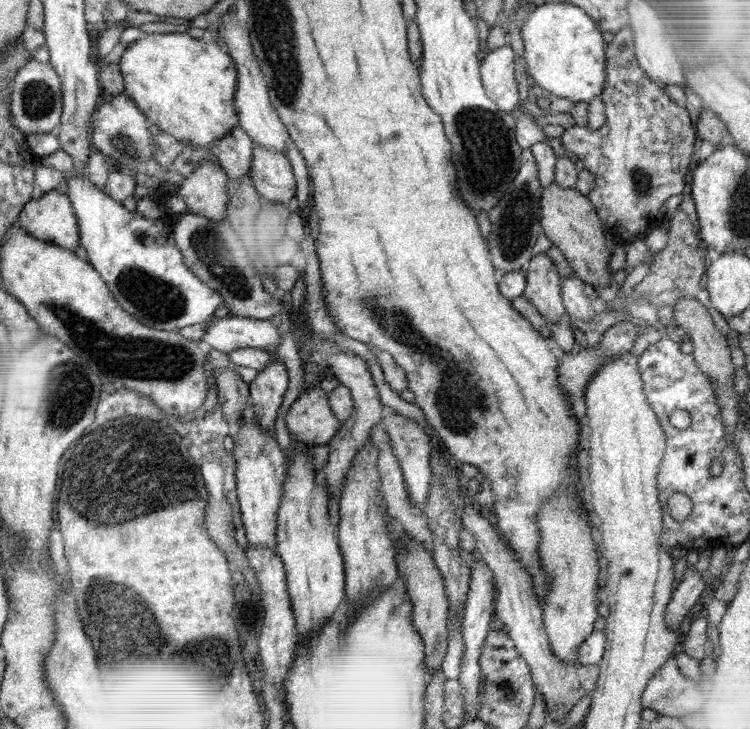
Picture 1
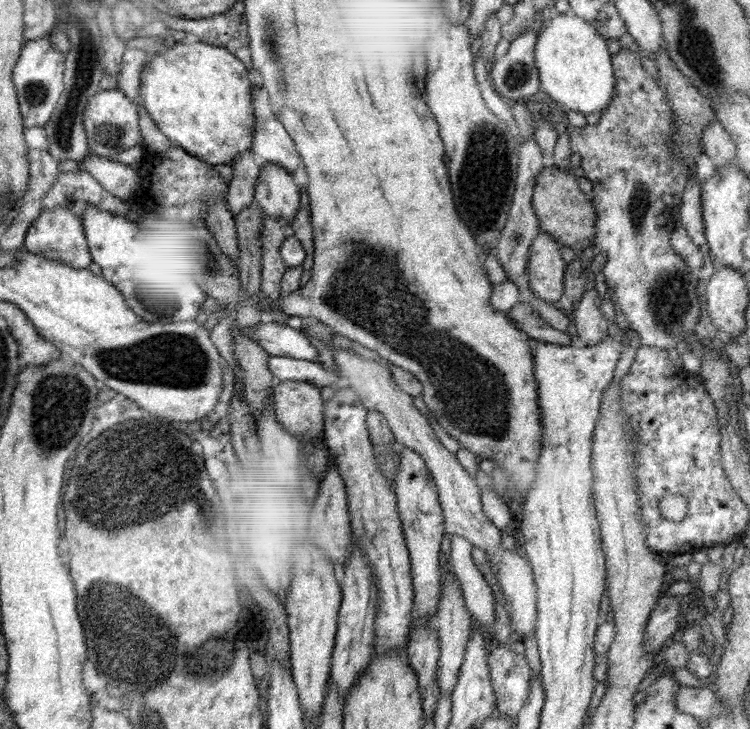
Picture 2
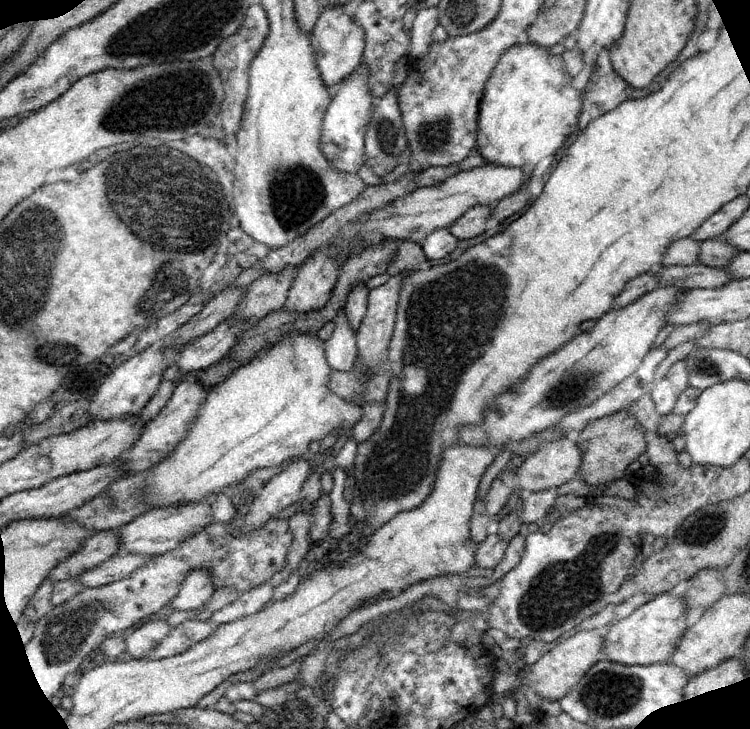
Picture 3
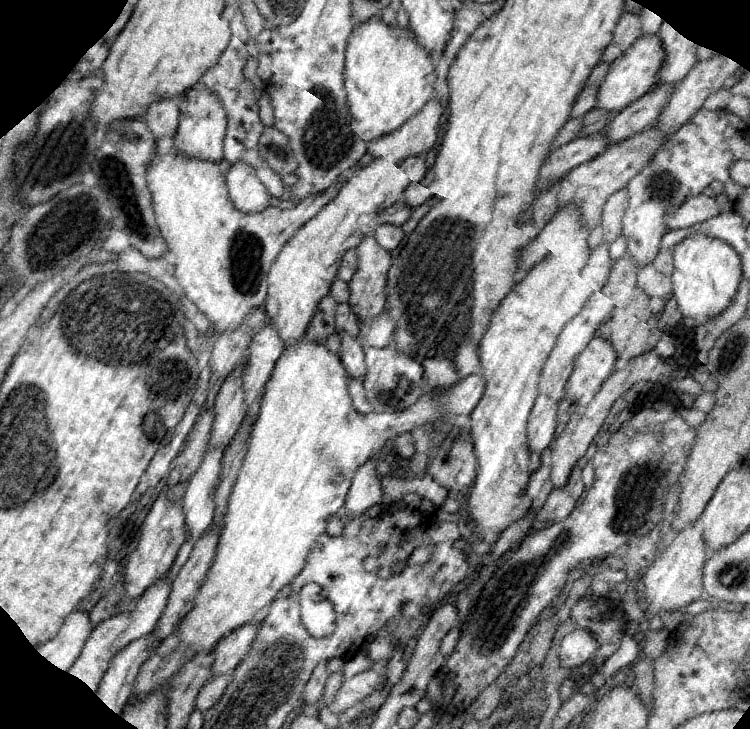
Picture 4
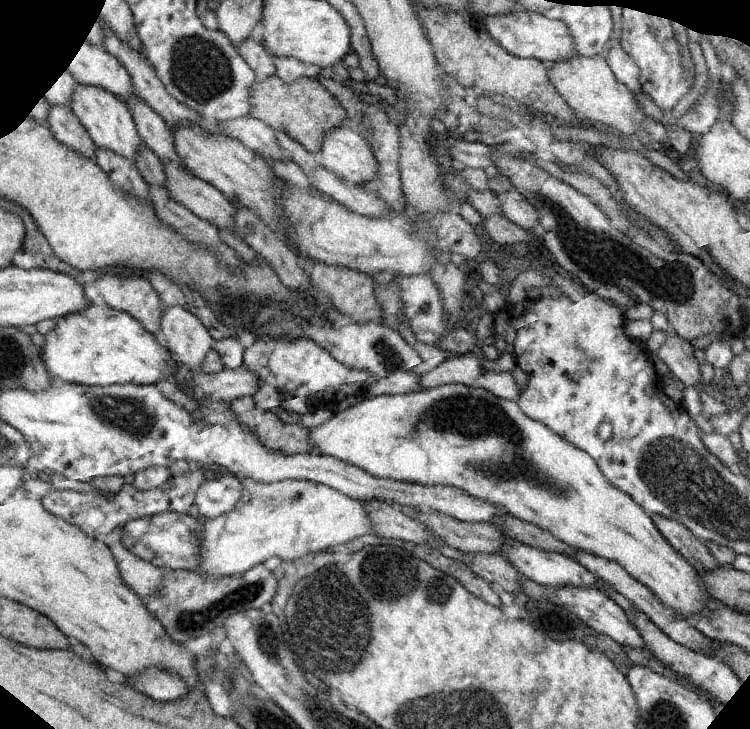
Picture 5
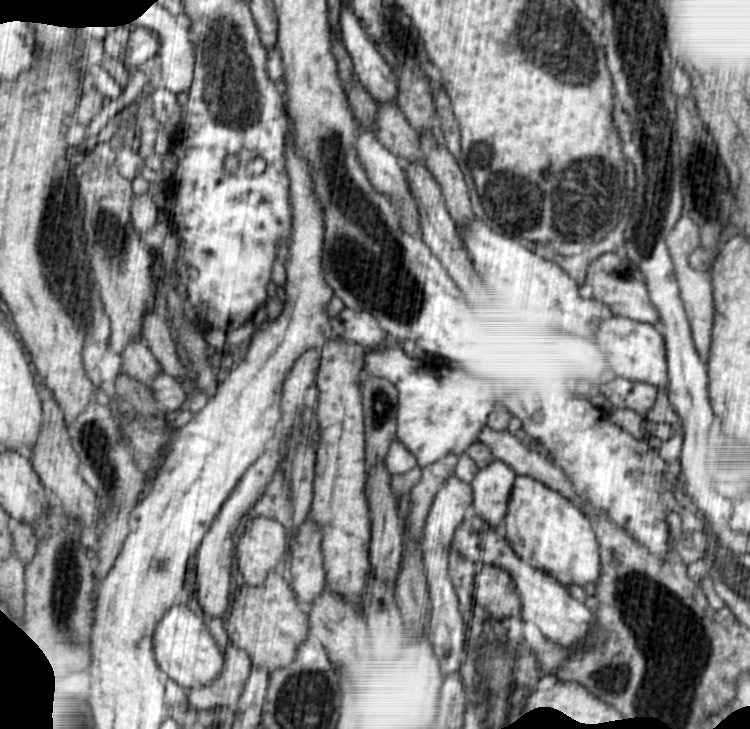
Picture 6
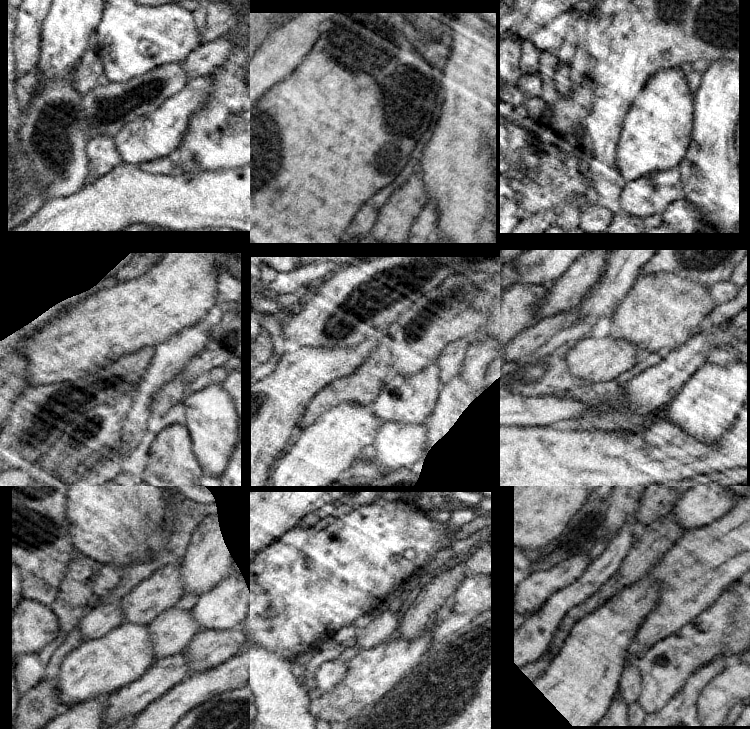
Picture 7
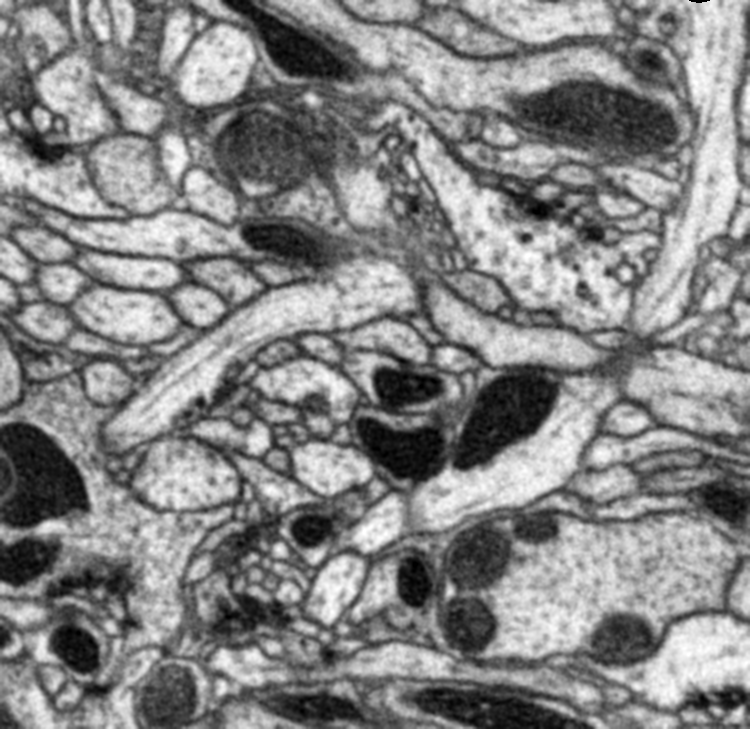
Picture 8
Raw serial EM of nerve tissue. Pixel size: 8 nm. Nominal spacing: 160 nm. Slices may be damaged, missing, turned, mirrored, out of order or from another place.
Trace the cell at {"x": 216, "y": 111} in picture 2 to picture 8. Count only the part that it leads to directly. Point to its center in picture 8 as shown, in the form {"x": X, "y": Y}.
{"x": 179, "y": 473}

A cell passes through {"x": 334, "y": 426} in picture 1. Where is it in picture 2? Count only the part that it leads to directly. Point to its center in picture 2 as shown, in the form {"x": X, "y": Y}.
{"x": 299, "y": 406}

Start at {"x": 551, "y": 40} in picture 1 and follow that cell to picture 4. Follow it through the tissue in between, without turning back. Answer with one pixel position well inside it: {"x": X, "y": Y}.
{"x": 708, "y": 275}

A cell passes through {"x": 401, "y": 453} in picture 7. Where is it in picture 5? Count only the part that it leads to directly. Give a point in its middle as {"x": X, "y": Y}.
{"x": 590, "y": 19}

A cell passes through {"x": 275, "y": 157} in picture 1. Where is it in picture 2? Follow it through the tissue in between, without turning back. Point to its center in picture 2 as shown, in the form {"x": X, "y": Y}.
{"x": 277, "y": 196}

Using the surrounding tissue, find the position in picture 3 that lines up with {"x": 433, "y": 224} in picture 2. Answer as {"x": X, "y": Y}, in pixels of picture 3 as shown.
{"x": 527, "y": 354}

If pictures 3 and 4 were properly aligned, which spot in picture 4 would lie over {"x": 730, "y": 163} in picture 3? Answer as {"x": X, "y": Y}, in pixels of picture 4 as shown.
{"x": 595, "y": 20}

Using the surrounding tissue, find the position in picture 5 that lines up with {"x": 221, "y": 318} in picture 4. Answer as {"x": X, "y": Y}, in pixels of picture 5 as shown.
{"x": 329, "y": 521}

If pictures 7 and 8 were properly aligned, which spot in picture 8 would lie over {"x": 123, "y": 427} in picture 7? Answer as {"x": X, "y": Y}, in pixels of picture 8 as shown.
{"x": 377, "y": 673}

